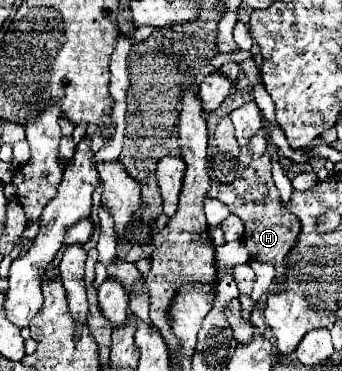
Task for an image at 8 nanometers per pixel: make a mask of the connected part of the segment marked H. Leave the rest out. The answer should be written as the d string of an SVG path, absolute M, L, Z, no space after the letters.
M257 131L249 145L241 149L239 153L239 169L237 177L231 183L221 183L217 199L229 207L231 213L235 213L245 223L245 245L249 249L251 261L271 263L277 271L275 283L281 283L285 277L285 257L297 243L297 235L301 229L299 219L285 209L285 205L279 199L279 191L271 179L271 157L267 151L267 131Z

